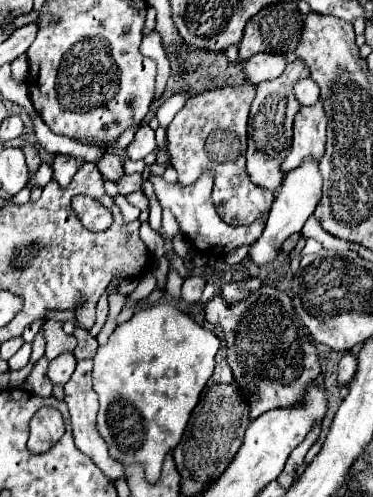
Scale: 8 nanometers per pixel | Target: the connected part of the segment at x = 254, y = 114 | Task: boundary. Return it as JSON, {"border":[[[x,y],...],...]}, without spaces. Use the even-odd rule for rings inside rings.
{"border":[[[297,57],[287,65],[283,77],[269,81],[269,83],[259,83],[257,85],[257,97],[251,105],[251,115],[249,115],[249,135],[247,135],[247,173],[251,181],[257,187],[277,191],[281,185],[281,171],[279,165],[291,151],[291,137],[293,137],[293,121],[295,113],[299,111],[299,101],[293,95],[293,87],[297,81],[309,77],[307,65],[299,61]]]}

